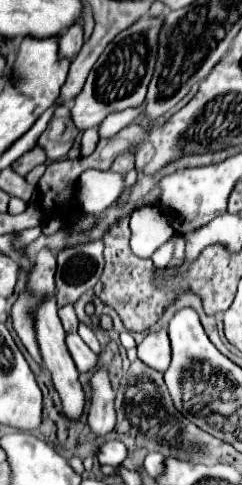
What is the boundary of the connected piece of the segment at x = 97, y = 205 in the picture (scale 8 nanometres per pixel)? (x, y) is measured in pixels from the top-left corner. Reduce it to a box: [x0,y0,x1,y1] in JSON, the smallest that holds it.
[76,169,136,215]

